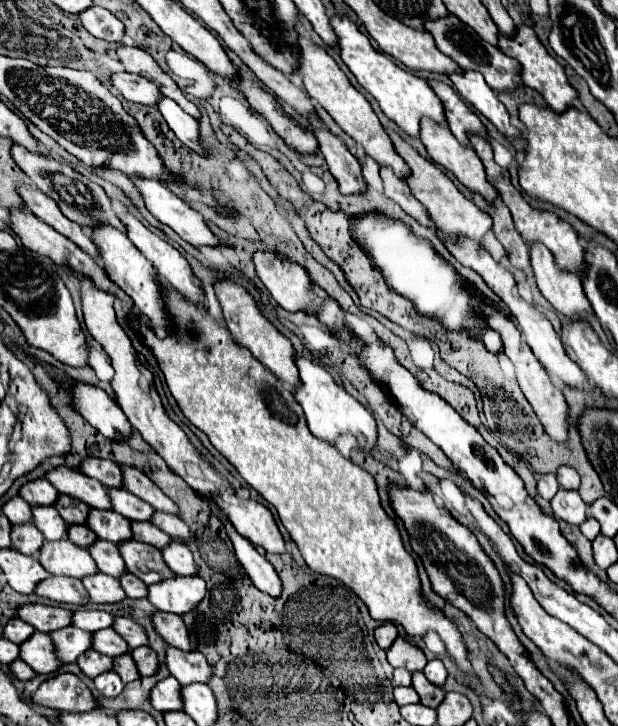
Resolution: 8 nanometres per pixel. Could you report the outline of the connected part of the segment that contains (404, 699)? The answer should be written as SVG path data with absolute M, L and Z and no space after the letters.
M397 686L395 690L395 702L399 706L405 706L405 704L417 704L419 702L419 696L413 688L403 688L403 686Z

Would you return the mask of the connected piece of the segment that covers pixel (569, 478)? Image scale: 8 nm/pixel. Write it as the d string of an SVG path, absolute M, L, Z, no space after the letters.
M561 466L557 470L557 480L559 480L561 488L565 488L565 490L577 490L579 484L581 484L579 474L571 466Z

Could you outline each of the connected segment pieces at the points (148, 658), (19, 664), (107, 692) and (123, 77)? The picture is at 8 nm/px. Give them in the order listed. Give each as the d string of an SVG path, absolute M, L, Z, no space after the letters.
M141 646L141 648L133 650L131 656L133 656L133 660L135 660L141 676L153 676L153 674L157 674L159 660L157 660L157 654L151 648Z
M15 660L9 668L11 668L11 672L13 672L19 680L23 680L23 682L25 682L25 680L31 680L31 678L37 676L37 672L35 672L33 668L29 668L29 664L25 664L23 660Z
M111 670L111 672L103 672L103 674L99 674L95 680L95 686L97 686L97 690L103 694L103 696L119 696L121 694L121 690L123 690L123 682L121 682L121 678Z
M113 74L113 86L121 92L121 96L129 102L143 104L143 106L157 106L161 100L161 90L143 76L137 74Z

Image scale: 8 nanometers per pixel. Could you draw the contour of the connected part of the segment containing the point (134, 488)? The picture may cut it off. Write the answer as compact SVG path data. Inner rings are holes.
M121 466L121 470L123 470L125 490L129 490L137 498L145 500L147 504L151 504L157 512L165 512L165 514L179 516L179 508L141 470L129 468L129 466Z

